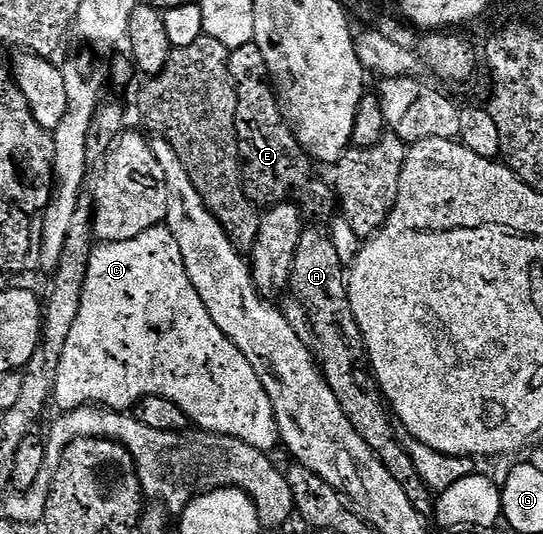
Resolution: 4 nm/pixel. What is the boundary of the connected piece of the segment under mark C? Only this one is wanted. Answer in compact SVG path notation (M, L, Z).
M166 224L149 228L149 232L141 232L141 236L133 236L133 240L99 242L94 245L81 292L80 312L77 313L77 320L70 329L69 338L65 342L64 352L61 354L57 368L53 402L54 405L59 405L60 411L76 410L82 406L97 406L127 412L135 407L143 397L168 398L181 408L181 412L186 414L198 429L206 430L208 434L233 436L264 452L271 452L275 445L277 447L280 445L279 425L275 419L273 404L269 400L257 372L253 372L253 364L249 364L249 360L245 360L243 353L228 340L225 332L221 332L221 328L217 328L217 324L213 324L213 316L209 316L205 304L201 304L201 296L197 296L197 288L193 288L193 284L189 280L189 272L185 272L185 259L181 257L181 248L177 245L177 239L173 236L173 232L169 232Z

